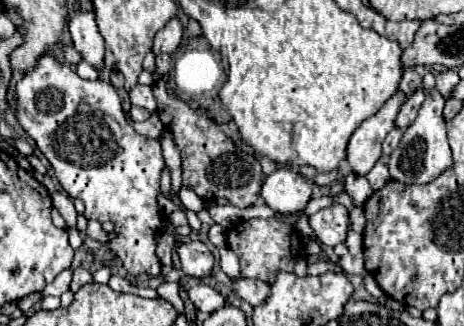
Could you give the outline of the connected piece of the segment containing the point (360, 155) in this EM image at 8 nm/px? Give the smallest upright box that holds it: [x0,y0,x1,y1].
[348,92,408,174]

